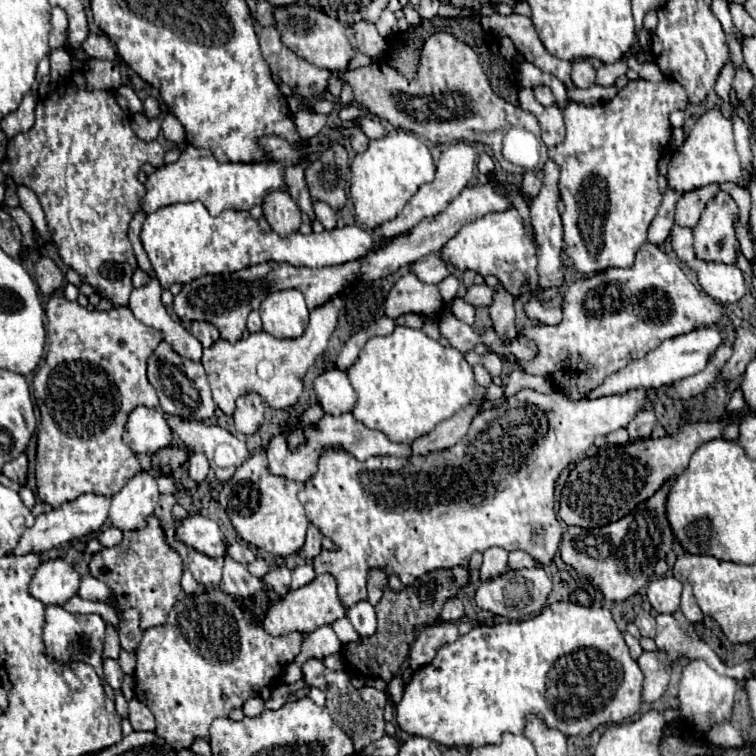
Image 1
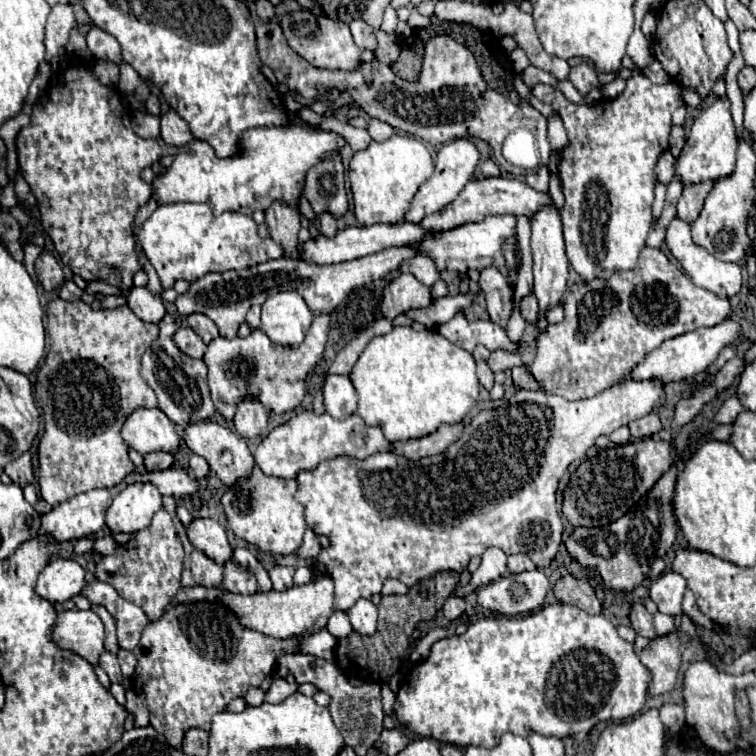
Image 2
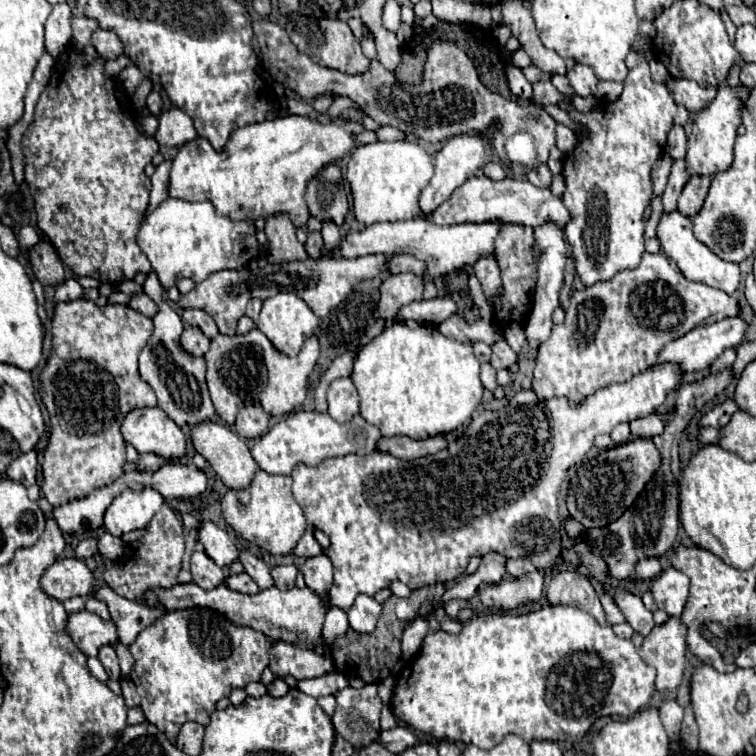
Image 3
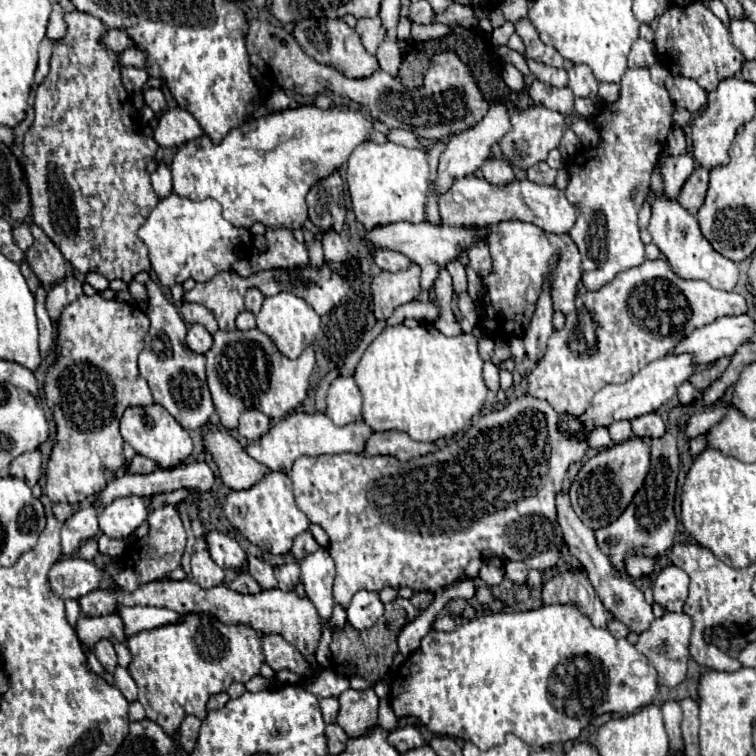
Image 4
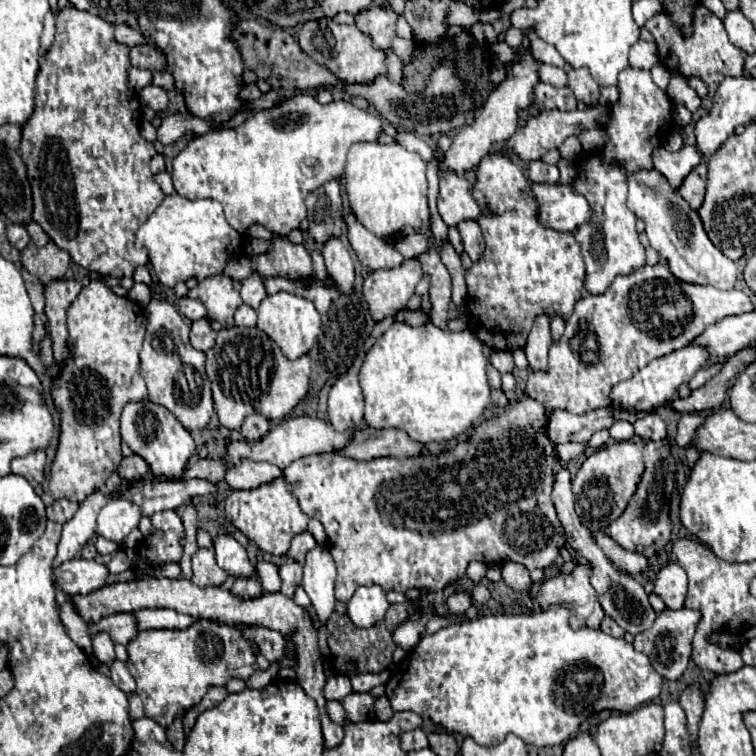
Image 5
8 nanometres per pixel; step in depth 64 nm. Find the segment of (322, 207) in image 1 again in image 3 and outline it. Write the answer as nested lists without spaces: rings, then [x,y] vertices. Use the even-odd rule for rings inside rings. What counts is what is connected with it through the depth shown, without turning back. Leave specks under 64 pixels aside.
[[[324,222],[324,224],[322,224],[322,238],[324,238],[324,248],[326,248],[328,252],[340,248],[340,240],[342,240],[342,236],[340,236],[340,230],[338,230],[336,224],[332,224],[332,222]]]

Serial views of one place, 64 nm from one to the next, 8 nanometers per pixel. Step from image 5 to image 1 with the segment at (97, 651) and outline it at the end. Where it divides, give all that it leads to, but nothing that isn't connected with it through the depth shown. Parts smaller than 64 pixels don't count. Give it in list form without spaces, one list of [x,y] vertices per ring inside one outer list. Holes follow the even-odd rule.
[[[106,658],[106,660],[104,660],[104,676],[106,676],[108,684],[110,684],[114,690],[118,690],[118,688],[122,686],[124,672],[122,672],[122,668],[118,666],[116,660],[112,660],[112,658]]]

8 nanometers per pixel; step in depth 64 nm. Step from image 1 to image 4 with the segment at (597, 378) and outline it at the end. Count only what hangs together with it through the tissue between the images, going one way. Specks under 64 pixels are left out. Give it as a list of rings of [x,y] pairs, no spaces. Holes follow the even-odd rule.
[[[664,258],[646,260],[642,266],[620,272],[610,284],[596,292],[576,296],[576,310],[566,316],[566,326],[556,330],[546,348],[544,360],[528,374],[528,394],[546,400],[554,410],[582,414],[592,404],[594,394],[606,384],[622,384],[634,376],[644,364],[666,356],[682,338],[692,334],[716,318],[744,314],[748,310],[746,298],[738,292],[716,290],[702,280],[678,278]]]

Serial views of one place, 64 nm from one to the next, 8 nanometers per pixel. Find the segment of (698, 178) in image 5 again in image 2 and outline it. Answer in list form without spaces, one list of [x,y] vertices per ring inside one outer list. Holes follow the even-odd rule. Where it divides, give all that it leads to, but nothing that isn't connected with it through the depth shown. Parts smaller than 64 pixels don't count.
[[[712,180],[706,182],[698,182],[698,184],[688,184],[684,186],[684,192],[678,200],[678,216],[680,220],[696,220],[696,216],[700,214],[700,208],[704,206],[704,200],[708,196],[708,192],[712,190]]]

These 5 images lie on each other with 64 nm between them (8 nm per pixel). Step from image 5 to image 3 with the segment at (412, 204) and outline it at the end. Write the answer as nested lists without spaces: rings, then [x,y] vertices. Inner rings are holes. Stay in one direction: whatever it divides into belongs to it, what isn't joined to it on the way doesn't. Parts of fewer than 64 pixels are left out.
[[[374,142],[358,146],[348,162],[348,182],[356,220],[364,226],[420,218],[418,198],[434,174],[432,156],[416,142]]]

